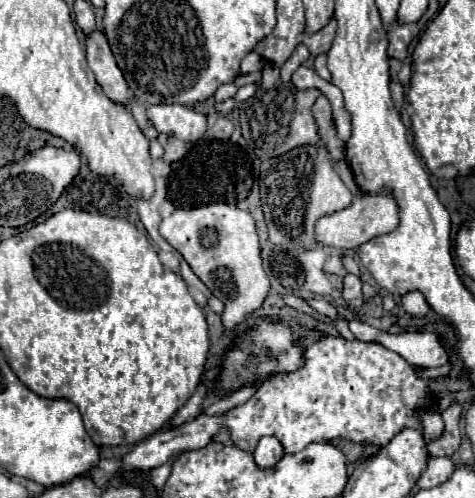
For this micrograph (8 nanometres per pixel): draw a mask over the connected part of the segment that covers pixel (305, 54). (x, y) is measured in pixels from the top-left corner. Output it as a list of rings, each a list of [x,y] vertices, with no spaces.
[[[306,46],[297,47],[293,54],[295,55],[292,55],[291,58],[287,60],[287,63],[281,67],[280,78],[283,83],[290,82],[293,72],[310,57],[310,52]]]

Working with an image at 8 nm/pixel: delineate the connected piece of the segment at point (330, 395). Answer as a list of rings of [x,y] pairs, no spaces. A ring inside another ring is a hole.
[[[327,336],[325,340],[319,340],[311,344],[305,350],[305,362],[301,368],[295,372],[281,372],[271,376],[257,392],[255,396],[245,402],[243,406],[231,408],[229,412],[221,416],[205,416],[201,414],[197,420],[183,424],[181,428],[175,430],[159,430],[153,436],[149,436],[145,442],[137,444],[131,448],[121,458],[121,466],[125,472],[129,470],[153,470],[161,464],[165,464],[173,454],[185,452],[185,450],[199,450],[211,442],[211,438],[217,434],[219,428],[229,428],[233,442],[247,452],[253,452],[257,442],[263,436],[275,436],[285,454],[295,454],[301,452],[311,442],[329,442],[333,438],[345,438],[349,442],[357,444],[375,444],[375,446],[385,446],[397,432],[403,428],[417,428],[421,430],[421,424],[417,420],[419,410],[429,408],[429,388],[427,380],[419,380],[415,376],[415,366],[407,364],[401,356],[395,352],[389,352],[387,348],[381,348],[381,344],[367,344],[359,340],[345,340],[341,336]]]

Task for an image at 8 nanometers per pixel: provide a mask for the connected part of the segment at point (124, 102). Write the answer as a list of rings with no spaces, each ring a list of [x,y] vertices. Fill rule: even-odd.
[[[95,32],[87,38],[87,62],[105,96],[115,104],[129,108],[129,86],[123,78],[123,72],[117,68],[117,62],[113,60],[103,32]]]

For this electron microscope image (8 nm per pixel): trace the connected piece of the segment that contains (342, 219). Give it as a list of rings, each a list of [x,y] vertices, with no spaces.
[[[357,194],[353,204],[349,208],[343,208],[339,212],[321,216],[315,224],[315,242],[321,246],[333,246],[333,248],[357,248],[363,242],[369,242],[375,236],[391,232],[399,224],[397,206],[393,204],[391,196],[369,196],[369,194]]]

